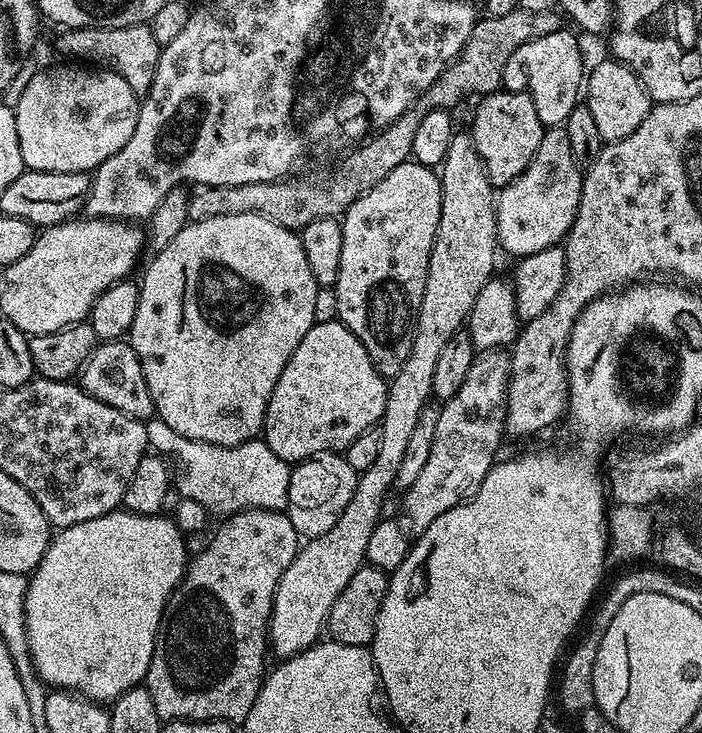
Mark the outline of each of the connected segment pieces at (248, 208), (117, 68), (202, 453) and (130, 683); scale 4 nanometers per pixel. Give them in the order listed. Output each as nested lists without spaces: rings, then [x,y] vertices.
[[[517,7],[501,17],[485,15],[477,19],[470,38],[466,38],[466,46],[448,69],[419,98],[407,108],[403,114],[383,129],[373,140],[356,148],[345,160],[340,160],[325,176],[300,176],[281,178],[270,182],[246,182],[242,186],[210,186],[201,184],[191,189],[188,201],[189,221],[206,218],[222,218],[230,214],[258,214],[262,218],[270,218],[270,222],[278,222],[278,226],[299,230],[315,220],[330,220],[343,217],[362,194],[374,190],[390,170],[400,164],[409,163],[414,146],[414,130],[418,130],[418,122],[430,110],[435,108],[455,109],[455,104],[463,102],[467,96],[483,98],[501,87],[506,62],[510,62],[510,54],[518,50],[518,46],[526,46],[526,42],[534,42],[534,38],[546,38],[546,34],[554,34],[565,27],[559,11],[535,11]]]
[[[131,24],[110,28],[70,28],[61,31],[56,40],[56,48],[64,56],[73,56],[73,61],[87,62],[101,69],[117,72],[138,94],[146,94],[154,82],[154,72],[160,58],[161,41],[157,40],[148,24]]]
[[[157,416],[145,421],[145,424],[149,447],[156,452],[168,450],[174,456],[174,488],[181,497],[196,500],[214,516],[229,516],[247,508],[285,509],[292,468],[289,461],[278,458],[262,438],[226,447],[188,439]]]
[[[127,510],[107,512],[98,518],[90,518],[86,522],[78,522],[69,528],[59,529],[53,535],[39,566],[27,577],[28,589],[25,596],[25,626],[28,631],[29,652],[37,674],[46,685],[56,690],[77,693],[85,700],[111,702],[126,694],[126,690],[145,683],[156,645],[156,631],[160,629],[164,608],[168,604],[168,599],[172,597],[173,590],[180,585],[180,580],[190,563],[190,551],[188,552],[187,546],[184,545],[184,540],[185,533],[181,532],[175,520],[167,515],[143,516]]]

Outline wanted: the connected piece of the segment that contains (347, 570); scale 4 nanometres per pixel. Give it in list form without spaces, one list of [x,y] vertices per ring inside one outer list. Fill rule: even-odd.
[[[457,131],[450,142],[450,150],[446,154],[442,167],[438,172],[440,178],[440,193],[442,194],[442,210],[436,231],[436,241],[430,254],[428,263],[428,277],[426,290],[422,294],[422,306],[416,316],[416,329],[414,342],[410,346],[410,354],[406,362],[402,362],[402,370],[391,377],[386,398],[384,419],[380,421],[382,430],[382,450],[378,459],[370,470],[359,473],[359,484],[356,493],[350,498],[349,505],[342,511],[338,522],[320,537],[309,539],[297,552],[294,562],[282,574],[276,587],[274,602],[272,603],[272,617],[268,623],[268,642],[277,657],[287,658],[305,652],[321,639],[328,623],[328,615],[342,590],[346,590],[346,582],[354,578],[359,568],[365,567],[367,547],[370,536],[375,532],[375,526],[382,519],[380,511],[384,508],[384,495],[393,491],[398,466],[402,466],[402,454],[406,454],[406,445],[410,442],[410,434],[414,434],[414,426],[418,426],[418,414],[422,414],[424,405],[429,403],[432,396],[432,383],[434,382],[434,365],[438,363],[438,353],[442,346],[454,338],[456,332],[465,327],[470,310],[474,306],[474,298],[486,286],[488,280],[493,279],[496,268],[496,252],[498,241],[496,238],[496,197],[492,180],[486,174],[482,158],[476,152],[476,146],[467,131]]]

